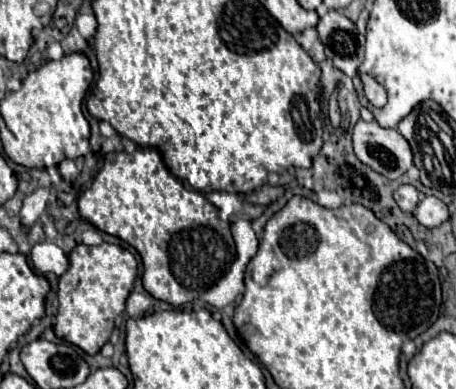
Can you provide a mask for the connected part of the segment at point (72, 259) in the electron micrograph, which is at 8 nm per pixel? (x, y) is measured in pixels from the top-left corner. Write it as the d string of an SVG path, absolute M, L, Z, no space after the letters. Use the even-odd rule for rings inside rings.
M101 243L97 247L77 245L69 253L69 269L59 277L59 313L53 327L55 335L81 347L85 353L95 355L109 341L115 317L125 311L125 301L133 289L135 275L137 261L131 251L111 243Z

